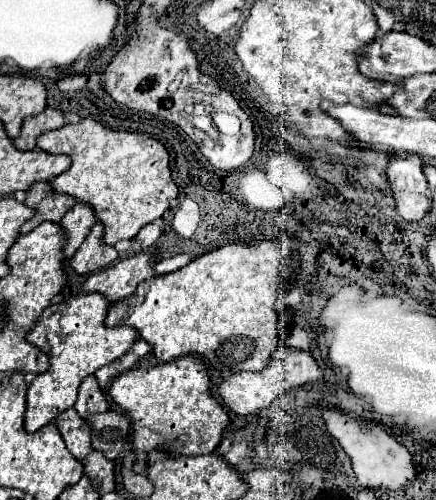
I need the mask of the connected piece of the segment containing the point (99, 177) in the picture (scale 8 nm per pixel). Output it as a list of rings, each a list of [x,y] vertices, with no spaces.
[[[81,119],[79,123],[65,125],[57,131],[47,131],[37,139],[37,147],[41,151],[59,155],[65,153],[71,157],[71,167],[57,179],[53,179],[51,187],[55,193],[65,193],[75,197],[79,203],[89,205],[95,211],[97,221],[103,225],[103,243],[115,245],[121,239],[133,239],[137,231],[159,219],[167,209],[169,201],[177,197],[179,189],[171,179],[171,169],[169,169],[169,153],[167,149],[155,141],[149,135],[141,133],[129,133],[129,131],[113,131],[97,123],[95,119]]]

